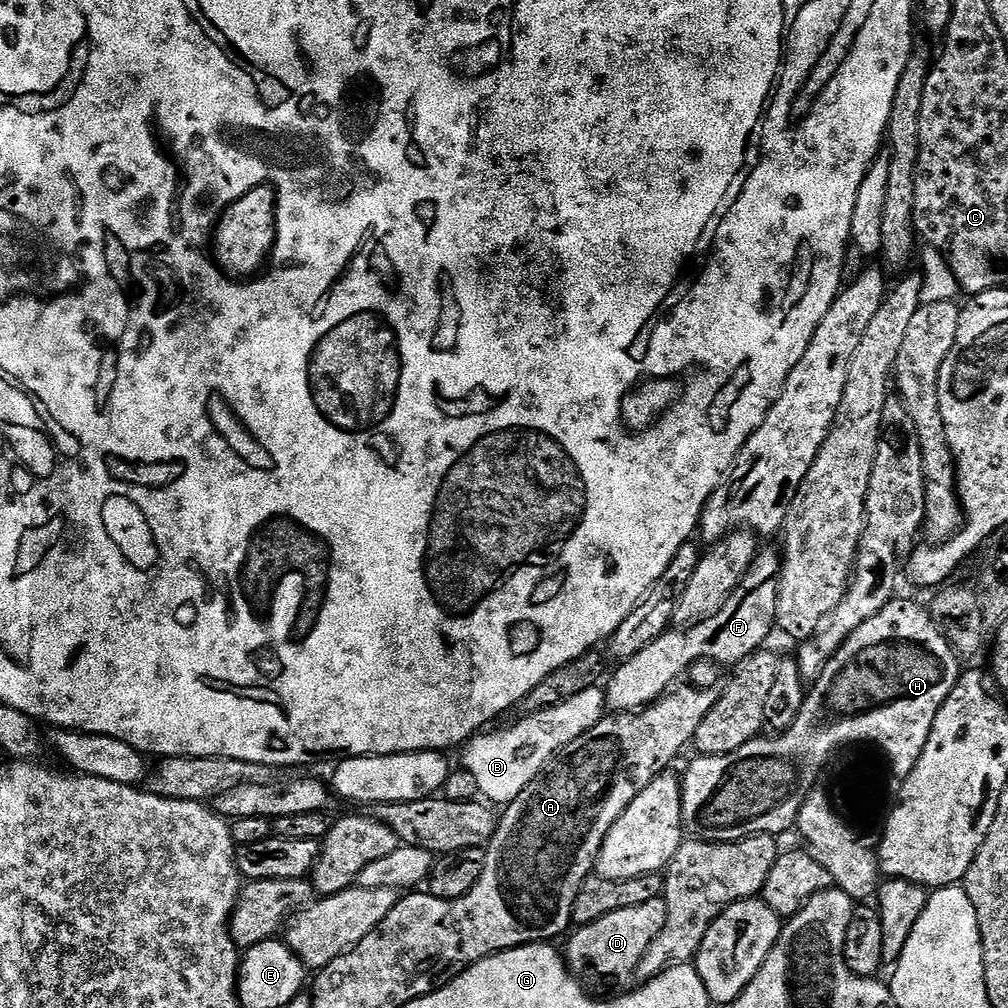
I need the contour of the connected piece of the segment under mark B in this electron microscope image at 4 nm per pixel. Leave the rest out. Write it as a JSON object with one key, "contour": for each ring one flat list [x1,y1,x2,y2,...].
{"contour":[[600,686,591,688,553,708,529,716,520,716,517,724,505,732,496,732,493,736,480,734,467,741,463,749,465,752,462,767,470,774,474,774,474,779,478,781,480,796,485,801,493,805,507,806,548,767,553,757,566,746,570,746,574,738,582,738,582,734,586,734,586,730,593,728,599,720,603,720,605,715,605,689]]}

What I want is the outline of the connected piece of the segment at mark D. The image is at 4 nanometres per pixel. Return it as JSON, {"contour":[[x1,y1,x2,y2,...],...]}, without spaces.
{"contour":[[662,898,643,906,614,910,606,914,606,918,598,918,598,922,581,924,567,937,568,949,565,947,562,952,568,971,588,990,612,988,628,979,631,981,642,954,646,954,650,942,662,934,662,926,666,926,666,902]]}

